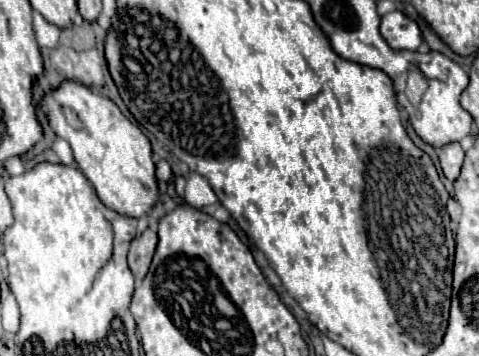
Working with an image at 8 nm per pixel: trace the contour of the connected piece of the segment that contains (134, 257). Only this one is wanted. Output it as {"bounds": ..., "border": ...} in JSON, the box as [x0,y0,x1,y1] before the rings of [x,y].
{"bounds":[128,228,158,284],"border":[[[146,228],[142,234],[138,234],[132,240],[130,254],[128,254],[128,264],[130,264],[130,270],[132,270],[138,284],[144,280],[144,276],[146,276],[146,272],[150,268],[156,246],[158,246],[158,236],[150,228]]]}

